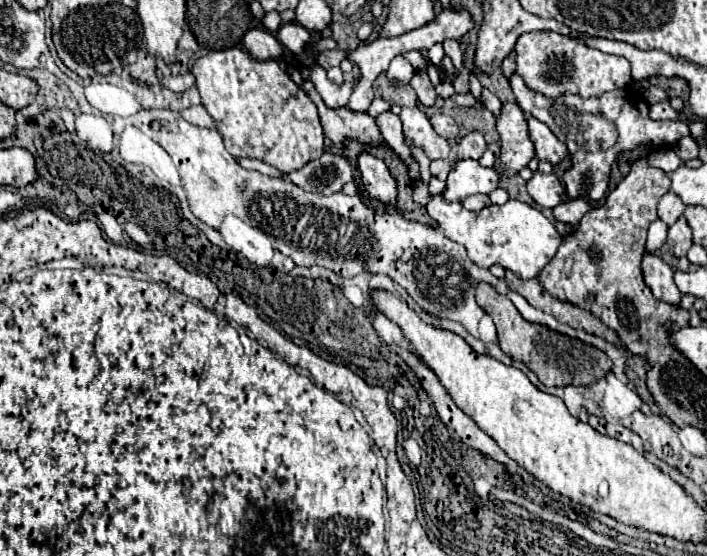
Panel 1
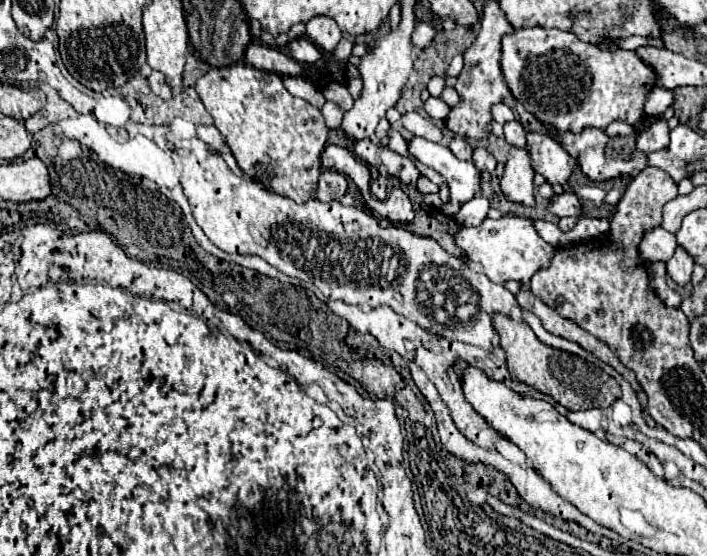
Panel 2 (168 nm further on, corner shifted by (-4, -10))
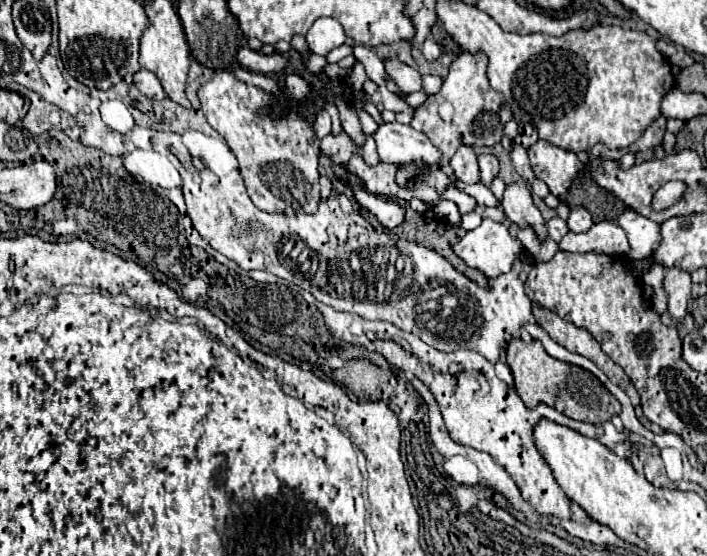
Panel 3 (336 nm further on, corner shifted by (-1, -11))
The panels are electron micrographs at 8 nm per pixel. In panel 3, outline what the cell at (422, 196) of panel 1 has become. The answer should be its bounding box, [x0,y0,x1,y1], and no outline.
[373,123,441,167]

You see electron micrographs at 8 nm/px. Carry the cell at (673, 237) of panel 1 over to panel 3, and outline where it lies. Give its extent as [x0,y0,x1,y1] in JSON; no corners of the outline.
[665,267,691,321]

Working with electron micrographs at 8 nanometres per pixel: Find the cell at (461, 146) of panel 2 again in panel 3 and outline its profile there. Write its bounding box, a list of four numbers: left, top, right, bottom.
[449,145,481,183]

